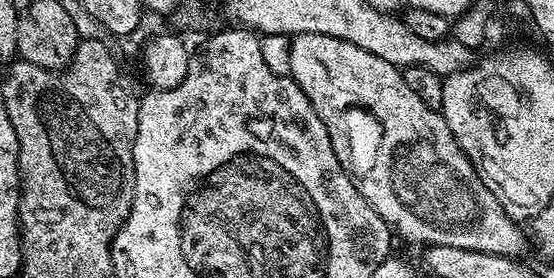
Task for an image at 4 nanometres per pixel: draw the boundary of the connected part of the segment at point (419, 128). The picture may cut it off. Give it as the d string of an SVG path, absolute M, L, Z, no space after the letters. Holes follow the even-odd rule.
M323 34L293 35L290 43L290 54L291 70L289 77L293 78L297 82L298 87L306 93L314 110L319 111L323 109L318 113L320 120L328 128L328 136L332 140L332 148L340 160L340 164L346 169L347 174L350 175L352 184L356 184L356 192L360 192L360 196L364 196L364 200L368 200L368 204L372 204L375 212L390 225L391 231L397 237L399 234L400 237L407 238L410 242L422 242L421 245L423 247L447 246L448 248L464 248L472 252L492 252L493 254L508 254L511 256L521 255L520 252L525 248L526 240L528 244L527 235L525 238L522 235L521 228L506 215L507 207L504 205L503 199L487 185L479 170L470 162L470 157L460 148L460 144L456 144L456 140L452 136L452 132L448 128L442 113L428 108L428 104L424 104L424 100L420 100L420 96L416 96L416 92L412 92L412 88L408 88L408 84L404 84L404 76L399 67L388 64L388 60L380 60L380 56L372 56L372 52L364 52L364 48L356 48L356 44L348 44L348 40L340 40L336 36L324 36ZM323 104L328 104L328 106L324 109L322 107ZM354 110L358 114L367 114L378 125L378 142L368 143L359 152L358 158L354 158L354 138L350 135L350 129L360 129L362 122L358 118L350 119L354 114Z

